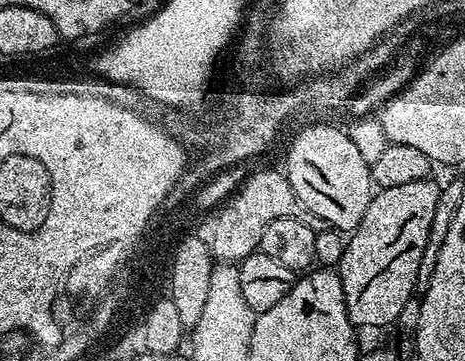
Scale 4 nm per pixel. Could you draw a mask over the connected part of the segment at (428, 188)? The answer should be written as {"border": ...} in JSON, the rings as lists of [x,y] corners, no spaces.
{"border":[[[428,177],[424,180],[415,180],[413,184],[379,189],[368,204],[368,212],[364,212],[364,220],[346,238],[344,256],[336,267],[336,273],[340,276],[340,284],[344,288],[344,304],[348,308],[350,323],[355,328],[397,323],[406,305],[415,297],[421,256],[428,245],[432,216],[436,216],[436,204],[440,204],[442,195],[442,186],[434,181],[433,177]]]}

